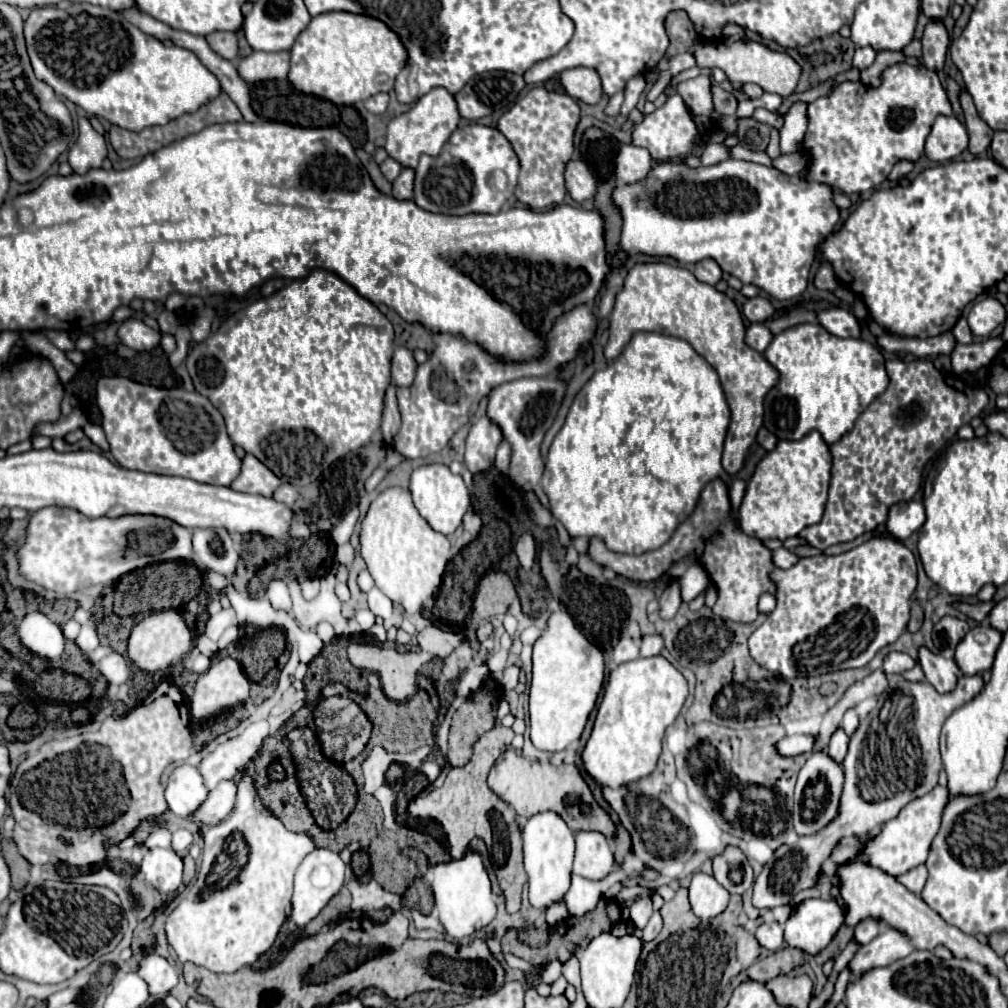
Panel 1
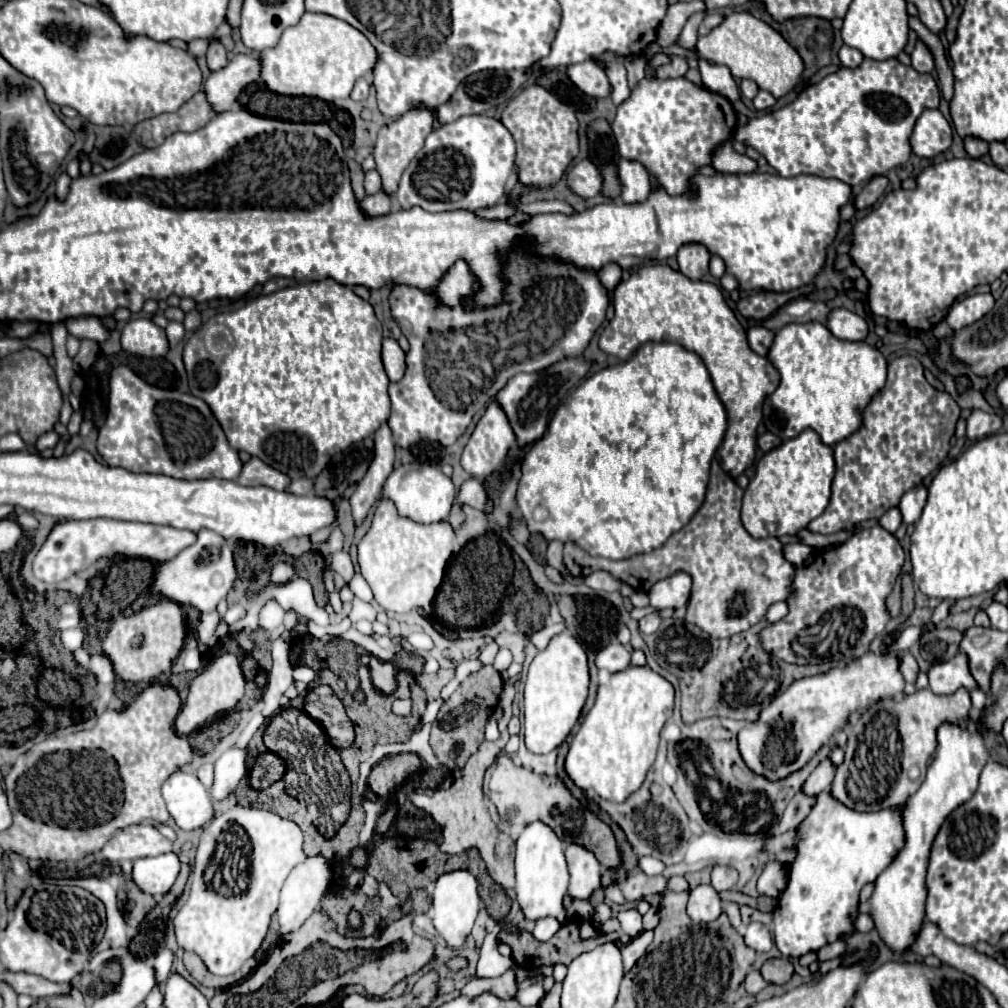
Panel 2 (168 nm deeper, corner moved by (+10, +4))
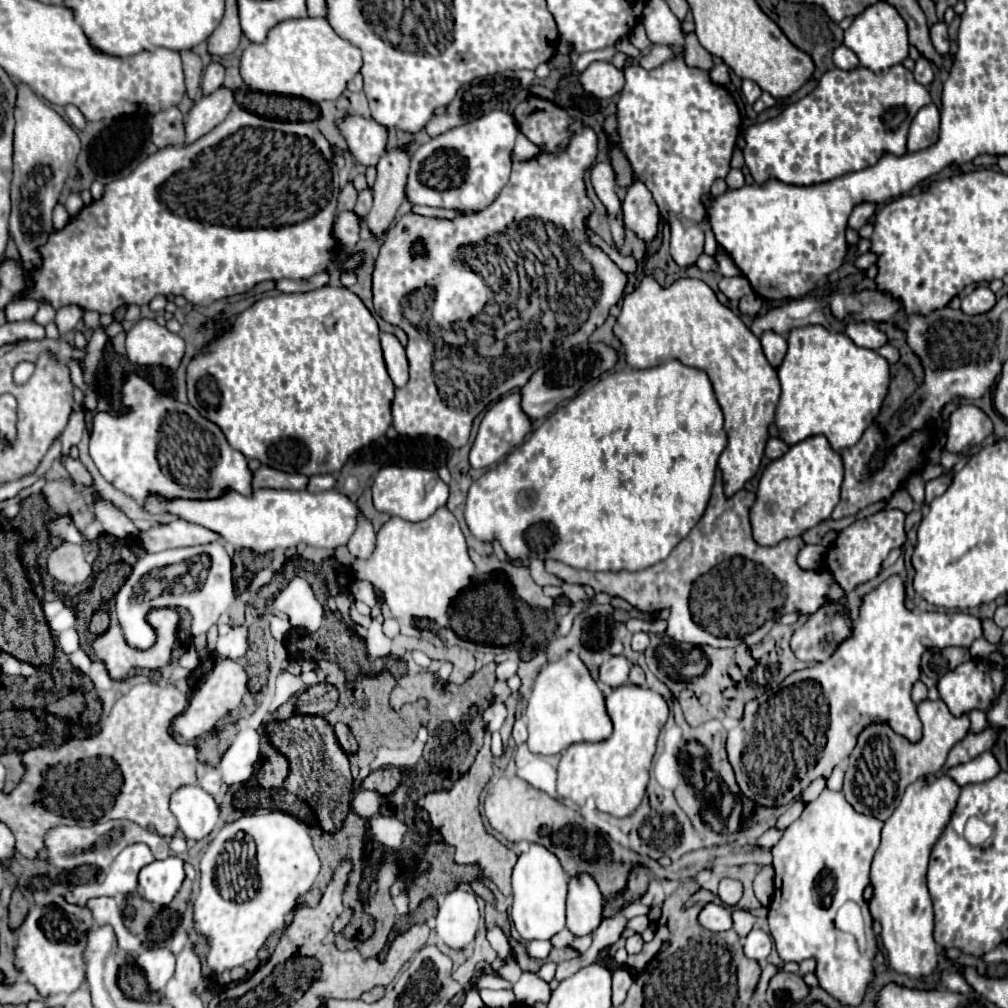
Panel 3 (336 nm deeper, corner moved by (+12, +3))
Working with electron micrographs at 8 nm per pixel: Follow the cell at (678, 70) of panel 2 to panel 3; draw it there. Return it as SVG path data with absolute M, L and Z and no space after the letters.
M651 46L649 54L641 58L641 66L645 70L653 70L653 68L657 68L669 60L675 60L675 54L669 46Z

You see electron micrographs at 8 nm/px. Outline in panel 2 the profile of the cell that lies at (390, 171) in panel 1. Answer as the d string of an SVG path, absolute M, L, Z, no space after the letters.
M377 171L365 173L365 193L373 195L375 191L381 191L381 177Z

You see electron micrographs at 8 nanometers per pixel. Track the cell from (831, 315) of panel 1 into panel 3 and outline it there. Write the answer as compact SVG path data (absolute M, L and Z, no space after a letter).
M849 322L847 328L845 328L845 334L857 346L871 348L871 350L877 350L877 348L881 348L887 342L885 334L875 324L871 324L871 322Z

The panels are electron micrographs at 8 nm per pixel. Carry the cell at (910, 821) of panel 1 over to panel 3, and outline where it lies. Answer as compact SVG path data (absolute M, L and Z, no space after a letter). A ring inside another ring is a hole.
M823 790L817 800L809 802L803 810L803 814L785 830L783 838L773 846L773 868L775 868L775 894L779 896L779 902L769 904L769 928L771 936L775 940L777 952L783 962L801 962L805 958L817 960L817 978L819 984L839 998L843 1004L859 1004L863 998L863 992L867 984L873 978L873 956L877 952L875 936L871 930L871 916L867 902L863 900L863 890L869 886L869 864L873 860L875 850L879 848L881 840L881 828L883 822L875 816L865 816L853 810L853 806L845 800L843 792ZM847 900L857 902L865 912L865 928L867 928L867 940L869 946L861 950L851 934L845 934L835 928L833 918L839 906Z

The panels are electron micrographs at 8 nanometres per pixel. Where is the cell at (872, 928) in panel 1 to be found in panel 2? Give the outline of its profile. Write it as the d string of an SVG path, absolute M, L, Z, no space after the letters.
M839 939L839 941L835 941L835 943L829 943L829 945L825 945L823 949L817 951L817 961L835 959L835 957L839 957L841 953L845 953L845 949L847 949L847 943L845 943L843 939Z

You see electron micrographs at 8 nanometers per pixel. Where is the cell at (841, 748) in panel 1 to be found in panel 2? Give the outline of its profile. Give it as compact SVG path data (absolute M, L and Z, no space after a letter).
M825 759L825 761L821 761L819 765L817 765L817 769L809 775L809 779L805 781L805 785L803 785L803 795L811 795L811 797L817 797L831 781L833 781L833 777L835 777L835 769L833 769L833 765L831 765L831 761L829 759Z

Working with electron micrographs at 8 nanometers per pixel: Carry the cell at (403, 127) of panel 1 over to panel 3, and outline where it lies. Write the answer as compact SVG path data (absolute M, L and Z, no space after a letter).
M387 148L377 162L377 178L373 184L373 208L367 214L367 226L381 234L397 214L405 198L405 182L409 172L409 148Z

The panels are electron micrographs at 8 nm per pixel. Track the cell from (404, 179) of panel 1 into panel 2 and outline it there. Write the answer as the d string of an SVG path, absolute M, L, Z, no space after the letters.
M383 191L371 195L371 197L365 197L363 201L359 201L359 207L365 215L371 215L371 217L379 217L379 215L387 215L389 209L391 209L391 197L385 195Z

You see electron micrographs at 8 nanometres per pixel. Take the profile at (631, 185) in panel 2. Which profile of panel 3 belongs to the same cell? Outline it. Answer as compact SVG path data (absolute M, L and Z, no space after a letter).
M635 180L625 194L623 200L623 222L629 230L637 234L637 238L649 242L657 236L659 226L659 208L647 190L647 186Z

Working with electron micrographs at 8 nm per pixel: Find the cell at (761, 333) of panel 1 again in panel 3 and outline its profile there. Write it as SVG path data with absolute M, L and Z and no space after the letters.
M767 330L767 332L763 332L763 334L759 336L759 340L761 340L761 346L763 346L765 358L769 360L769 364L771 364L773 368L777 368L777 366L781 364L783 356L785 356L785 352L787 352L787 342L785 342L785 338L779 336L779 334L775 334L775 332L771 332L771 330Z

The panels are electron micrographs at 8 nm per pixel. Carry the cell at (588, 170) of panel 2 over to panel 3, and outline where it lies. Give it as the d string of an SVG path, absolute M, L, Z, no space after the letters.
M597 162L595 166L591 166L591 184L593 190L597 194L597 198L605 204L605 208L611 212L611 216L615 218L617 212L621 210L621 200L617 198L615 190L615 172L611 168L611 164L607 162Z

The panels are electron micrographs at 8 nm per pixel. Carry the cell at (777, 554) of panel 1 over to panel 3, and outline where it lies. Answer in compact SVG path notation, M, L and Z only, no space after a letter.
M803 546L797 554L797 564L803 570L817 570L817 568L821 568L825 550L827 550L825 546Z

